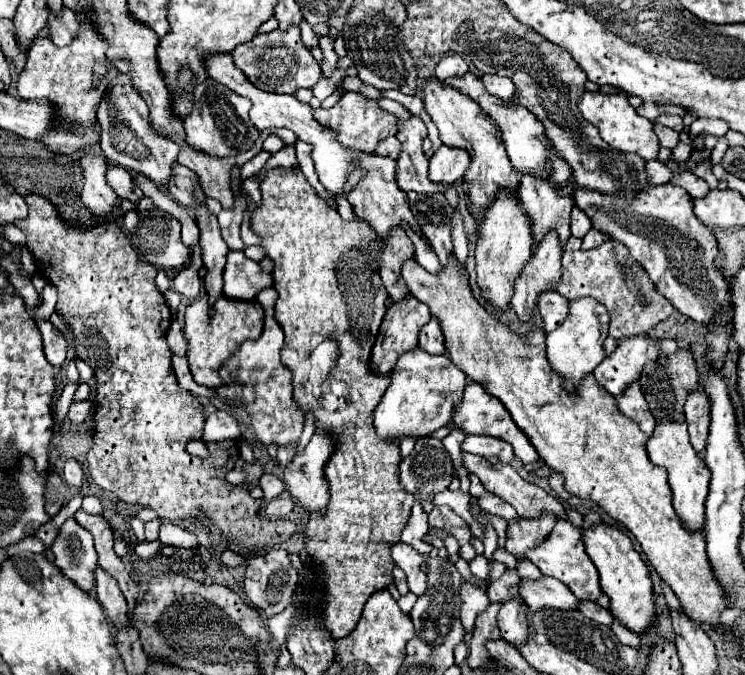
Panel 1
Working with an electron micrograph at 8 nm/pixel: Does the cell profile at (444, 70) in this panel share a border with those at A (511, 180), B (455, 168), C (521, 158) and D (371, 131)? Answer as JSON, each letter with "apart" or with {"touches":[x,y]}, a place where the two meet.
{"A":{"touches":[439,78]},"B":"apart","C":{"touches":[455,76]},"D":"apart"}

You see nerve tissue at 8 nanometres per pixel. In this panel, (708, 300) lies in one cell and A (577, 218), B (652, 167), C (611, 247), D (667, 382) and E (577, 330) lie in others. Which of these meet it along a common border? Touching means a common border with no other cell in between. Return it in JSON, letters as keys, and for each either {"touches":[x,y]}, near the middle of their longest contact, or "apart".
{"A":{"touches":[586,214]},"B":{"touches":[658,184]},"C":{"touches":[645,271]},"D":"apart","E":"apart"}

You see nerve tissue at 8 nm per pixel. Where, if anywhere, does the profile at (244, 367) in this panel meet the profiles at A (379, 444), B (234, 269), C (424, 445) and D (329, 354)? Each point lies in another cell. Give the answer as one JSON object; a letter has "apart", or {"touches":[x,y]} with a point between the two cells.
{"A":{"touches":[280,351]},"B":{"touches":[261,290]},"C":"apart","D":"apart"}

